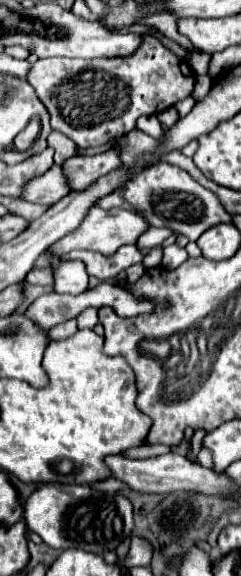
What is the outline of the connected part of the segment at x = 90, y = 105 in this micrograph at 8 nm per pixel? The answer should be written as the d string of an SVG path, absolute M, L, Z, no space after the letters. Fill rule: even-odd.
M143 34L143 44L139 44L139 52L119 58L43 58L31 64L31 72L27 74L29 84L35 88L39 100L51 114L51 128L69 136L77 146L103 146L111 138L117 138L135 128L139 116L159 114L171 108L175 102L185 100L193 94L195 74L191 66L173 54L163 42L151 34Z

